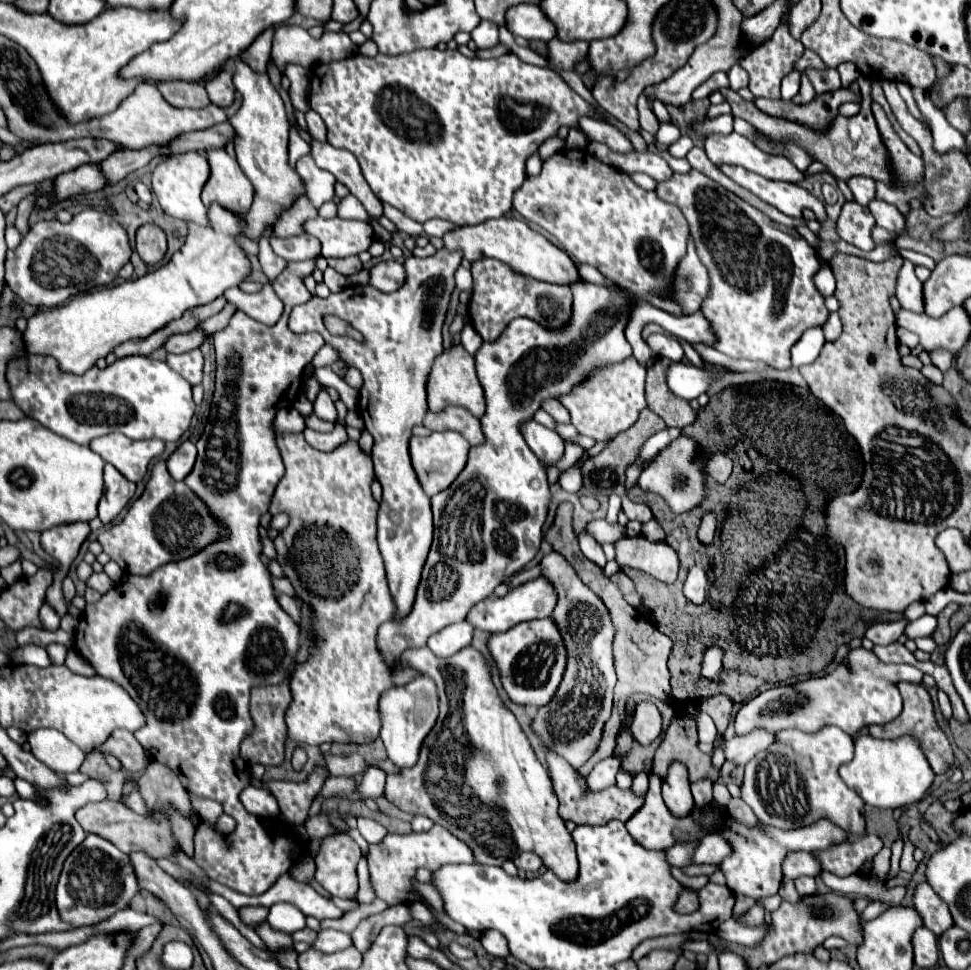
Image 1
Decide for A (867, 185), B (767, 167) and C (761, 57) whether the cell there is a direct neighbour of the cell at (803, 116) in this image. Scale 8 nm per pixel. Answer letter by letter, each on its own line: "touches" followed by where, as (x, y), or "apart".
A: apart
B: apart
C: touches (767, 98)

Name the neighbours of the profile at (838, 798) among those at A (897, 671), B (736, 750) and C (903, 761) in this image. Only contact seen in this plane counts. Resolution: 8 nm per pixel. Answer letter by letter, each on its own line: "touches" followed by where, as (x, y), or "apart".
A: touches (818, 731)
B: touches (761, 751)
C: touches (842, 778)

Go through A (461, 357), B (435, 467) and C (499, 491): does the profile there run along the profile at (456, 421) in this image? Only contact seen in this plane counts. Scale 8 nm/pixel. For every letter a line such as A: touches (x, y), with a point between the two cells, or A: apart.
A: touches (458, 406)
B: touches (456, 432)
C: touches (482, 432)

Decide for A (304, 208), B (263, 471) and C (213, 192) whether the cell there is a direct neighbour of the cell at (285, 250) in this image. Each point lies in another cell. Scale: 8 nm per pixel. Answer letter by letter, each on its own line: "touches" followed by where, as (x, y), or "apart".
A: touches (288, 236)
B: touches (301, 260)
C: apart

